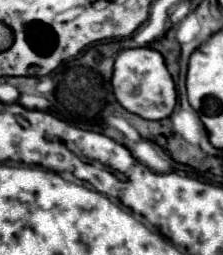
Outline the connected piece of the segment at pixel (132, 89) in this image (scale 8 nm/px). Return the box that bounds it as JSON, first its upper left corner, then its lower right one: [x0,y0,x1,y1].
[111,48,177,120]

